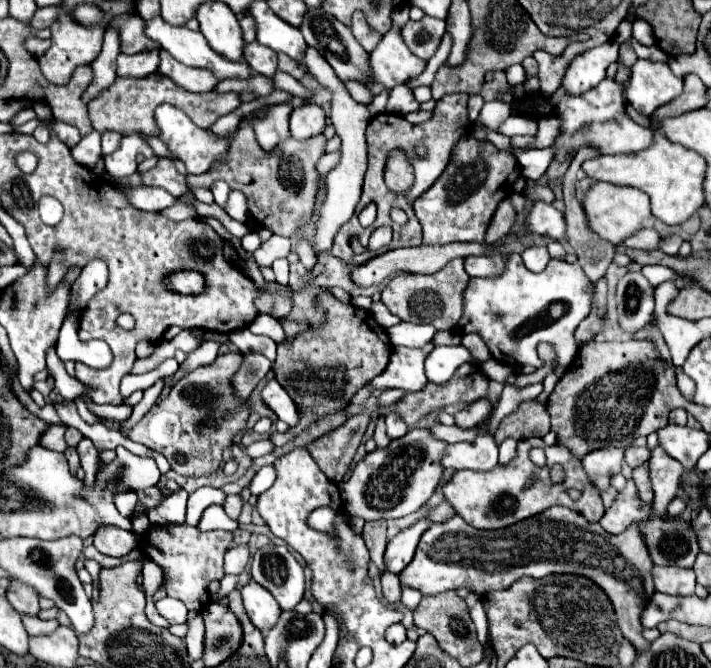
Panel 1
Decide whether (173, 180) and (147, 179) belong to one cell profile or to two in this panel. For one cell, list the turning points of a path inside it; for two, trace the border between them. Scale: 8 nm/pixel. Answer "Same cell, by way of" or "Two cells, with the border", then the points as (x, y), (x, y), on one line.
Same cell, by way of (160, 177)

